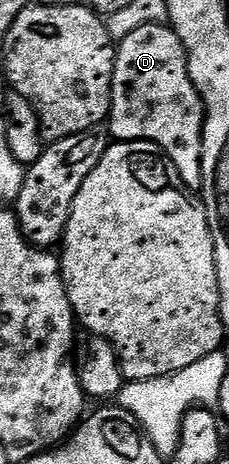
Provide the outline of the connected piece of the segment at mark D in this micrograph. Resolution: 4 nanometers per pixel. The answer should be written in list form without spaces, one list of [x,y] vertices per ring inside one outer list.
[[[149,24],[117,45],[110,91],[108,131],[115,141],[147,140],[160,146],[189,188],[202,187],[202,135],[206,106],[192,82],[186,47],[173,28]]]

